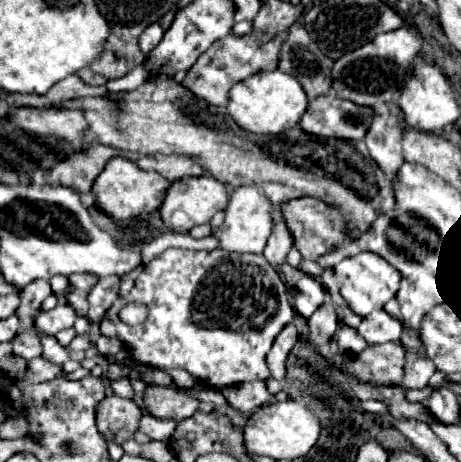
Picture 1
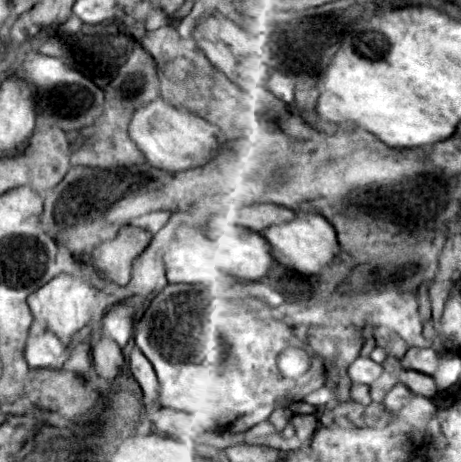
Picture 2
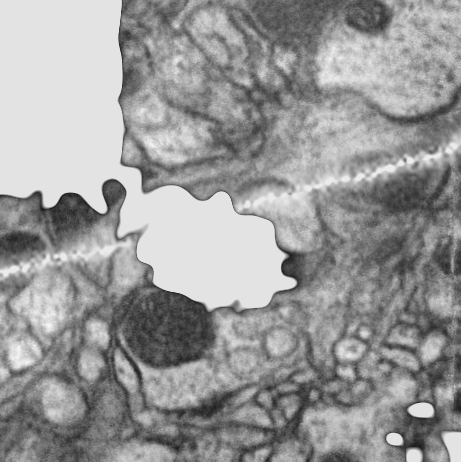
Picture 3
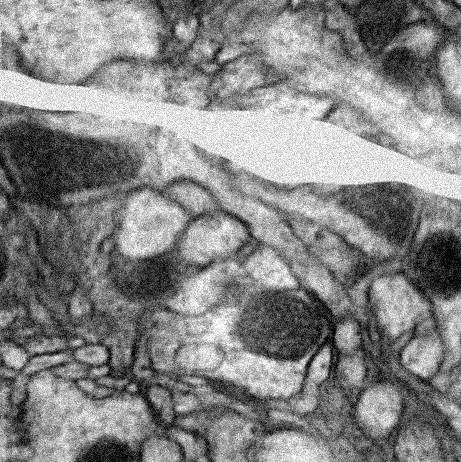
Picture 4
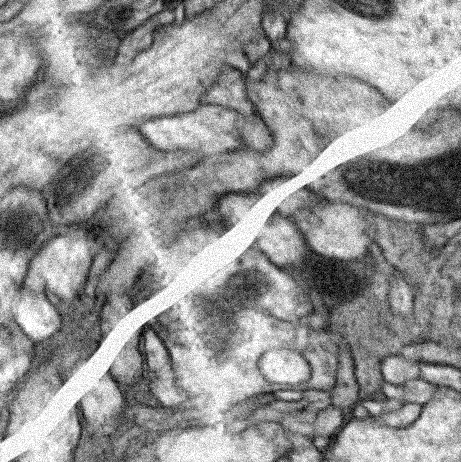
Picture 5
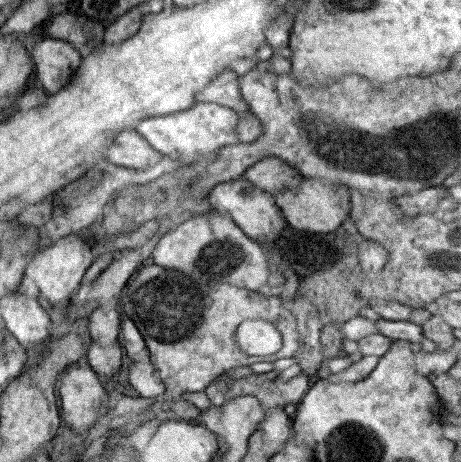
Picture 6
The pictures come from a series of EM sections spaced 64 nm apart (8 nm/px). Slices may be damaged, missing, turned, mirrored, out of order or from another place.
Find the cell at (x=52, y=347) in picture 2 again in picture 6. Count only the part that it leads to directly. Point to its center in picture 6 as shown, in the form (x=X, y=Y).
(x=24, y=318)

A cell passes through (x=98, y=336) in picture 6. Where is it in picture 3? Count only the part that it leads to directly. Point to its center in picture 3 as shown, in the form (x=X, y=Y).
(x=95, y=330)

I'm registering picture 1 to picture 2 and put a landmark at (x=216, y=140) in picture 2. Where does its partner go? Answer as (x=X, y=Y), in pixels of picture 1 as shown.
(x=218, y=110)

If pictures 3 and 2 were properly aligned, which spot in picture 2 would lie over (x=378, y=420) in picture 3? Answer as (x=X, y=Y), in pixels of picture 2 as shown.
(x=391, y=443)

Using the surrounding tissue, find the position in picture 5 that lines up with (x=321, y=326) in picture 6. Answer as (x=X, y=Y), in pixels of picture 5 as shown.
(x=354, y=362)

